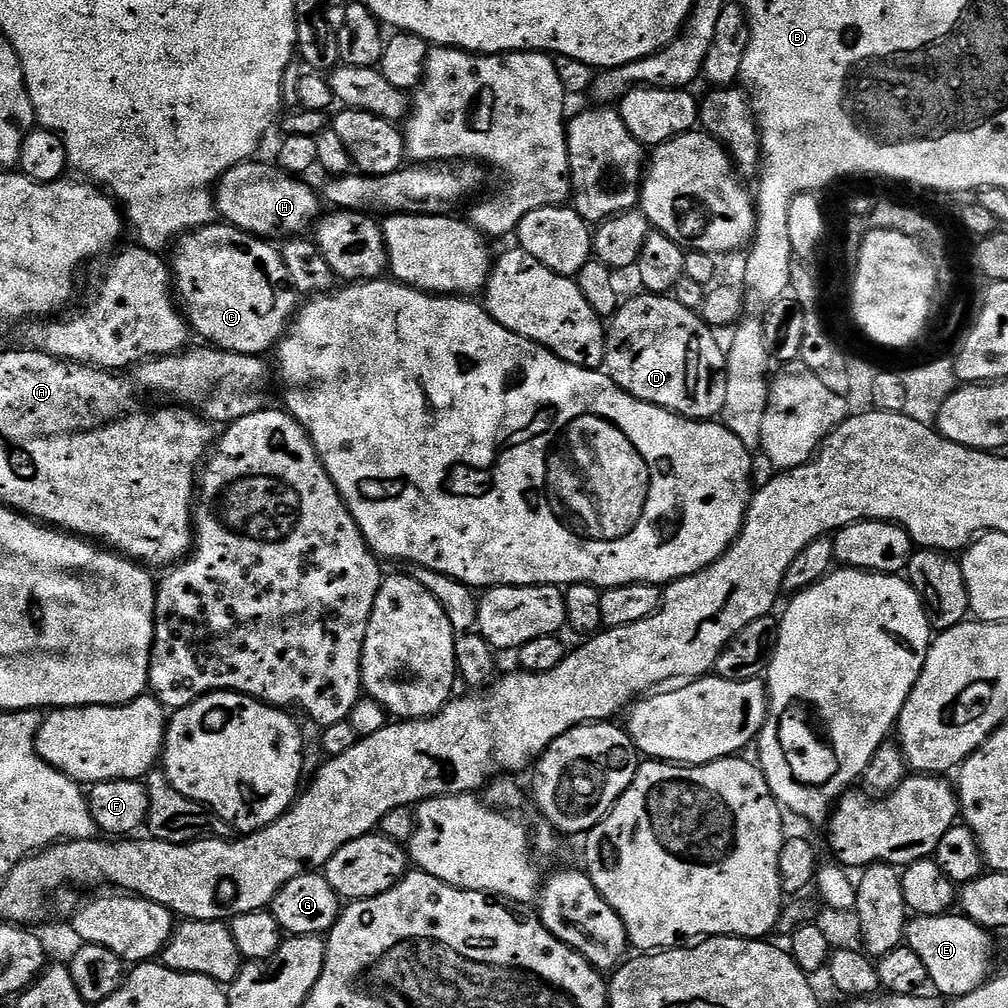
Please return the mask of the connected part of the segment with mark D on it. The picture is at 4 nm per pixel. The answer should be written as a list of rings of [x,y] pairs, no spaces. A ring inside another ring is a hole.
[[[639,294],[633,300],[625,299],[615,316],[611,317],[606,328],[604,338],[604,363],[606,374],[624,392],[628,392],[634,398],[642,402],[650,402],[659,408],[665,408],[684,416],[688,420],[711,420],[715,421],[721,415],[724,403],[726,402],[726,380],[727,380],[727,355],[725,349],[716,341],[717,333],[709,325],[700,319],[693,309],[682,306],[676,299],[668,294]]]

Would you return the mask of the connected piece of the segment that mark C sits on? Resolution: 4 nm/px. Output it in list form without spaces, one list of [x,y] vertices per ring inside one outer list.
[[[213,222],[205,228],[181,235],[175,241],[175,248],[176,257],[170,260],[174,292],[179,307],[190,321],[191,331],[204,339],[201,341],[221,348],[224,352],[258,357],[263,357],[264,352],[271,353],[284,339],[290,321],[298,311],[298,293],[289,281],[281,249],[275,243],[251,236],[249,232],[223,222]]]

